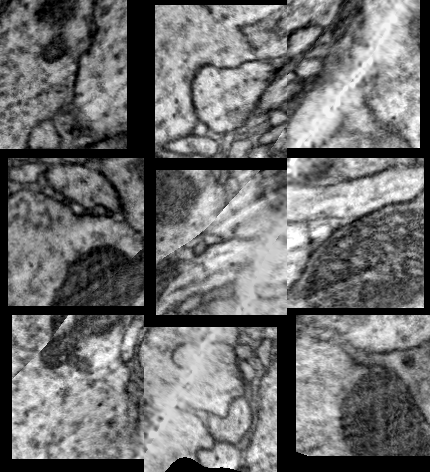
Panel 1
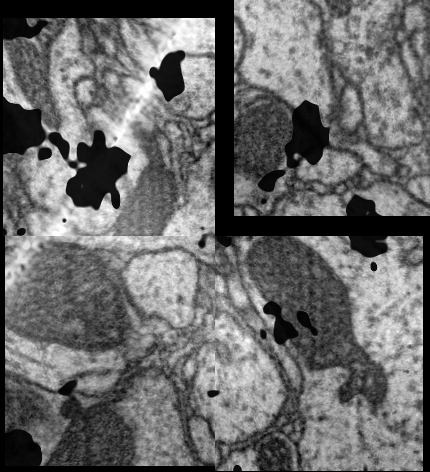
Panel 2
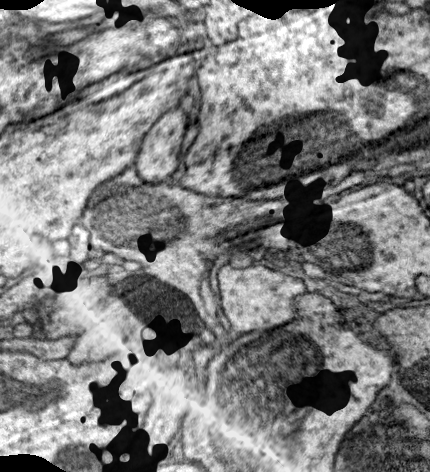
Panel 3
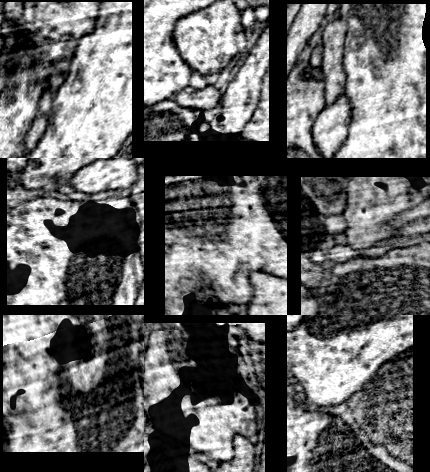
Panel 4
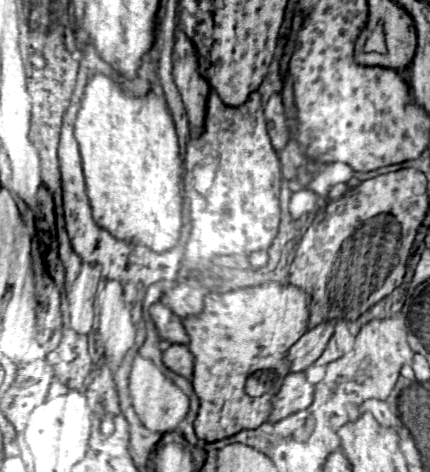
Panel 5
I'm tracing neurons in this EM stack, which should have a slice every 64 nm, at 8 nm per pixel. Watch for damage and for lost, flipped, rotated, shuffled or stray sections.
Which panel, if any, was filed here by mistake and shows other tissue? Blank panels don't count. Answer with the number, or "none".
5

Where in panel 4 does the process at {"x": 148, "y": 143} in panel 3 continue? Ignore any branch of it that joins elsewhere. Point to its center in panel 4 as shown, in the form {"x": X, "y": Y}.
{"x": 99, "y": 177}

